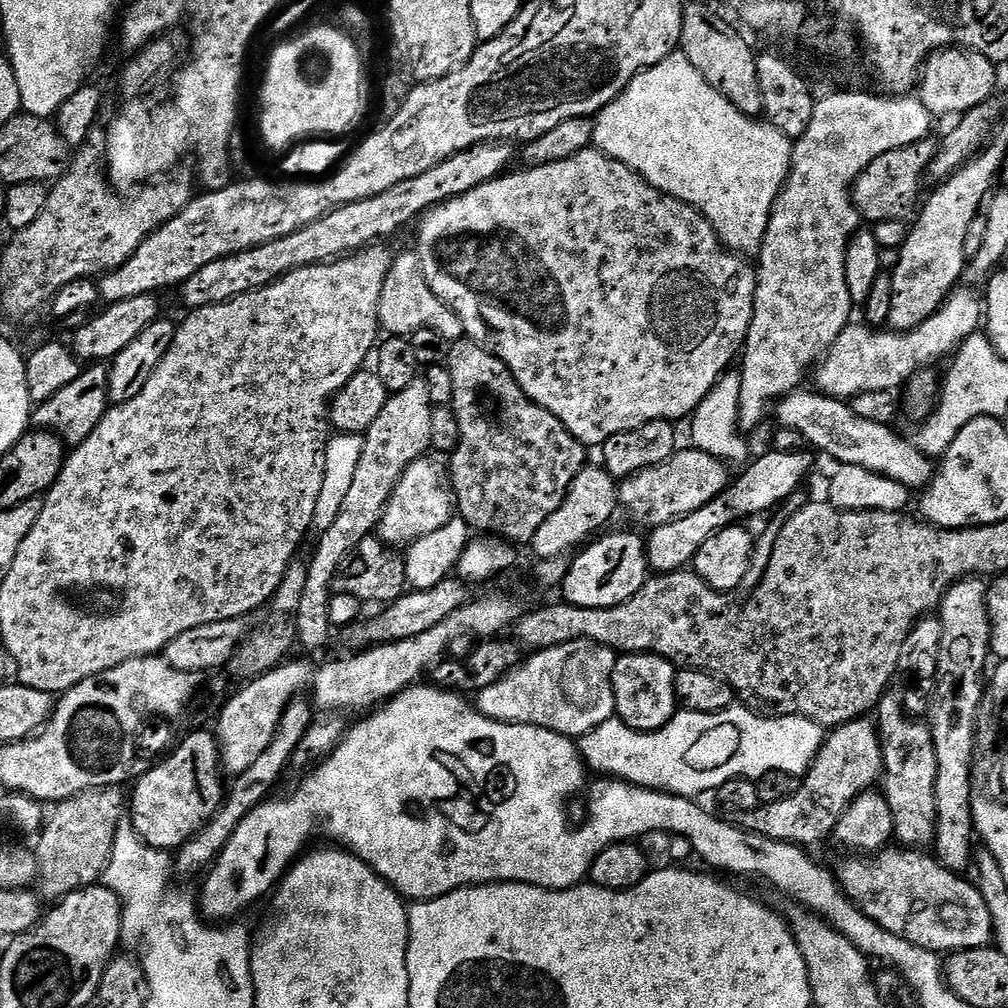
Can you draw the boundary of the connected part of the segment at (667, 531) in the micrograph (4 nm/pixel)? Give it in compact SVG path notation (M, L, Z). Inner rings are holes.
M767 450L756 461L753 459L743 469L744 474L737 481L735 479L718 498L714 498L694 513L655 527L649 533L650 538L648 536L646 540L649 569L658 574L681 571L693 561L706 539L714 538L718 530L729 528L731 524L737 522L747 521L747 516L756 516L759 512L771 513L779 509L785 500L801 491L800 483L807 478L808 471L812 468L813 453L806 451L808 450L794 452Z

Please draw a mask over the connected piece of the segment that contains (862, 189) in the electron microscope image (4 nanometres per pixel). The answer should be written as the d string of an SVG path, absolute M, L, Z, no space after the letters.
M929 138L919 140L917 144L902 146L898 150L886 150L882 158L874 158L874 162L862 170L850 189L850 204L860 211L859 219L868 220L869 225L887 220L907 221L921 203L920 187L926 184L928 167L930 162L934 162L936 146L937 141Z

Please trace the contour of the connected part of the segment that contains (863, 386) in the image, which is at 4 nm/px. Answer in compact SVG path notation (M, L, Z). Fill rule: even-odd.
M956 290L949 295L948 299L941 304L939 310L933 314L931 318L929 318L926 322L922 322L919 324L913 332L893 332L891 330L877 330L871 326L863 326L864 328L855 328L855 326L849 326L844 329L843 334L834 341L834 343L830 346L830 350L824 355L824 359L820 361L819 364L815 365L814 368L814 376L816 372L816 384L815 387L819 389L819 391L823 392L826 396L835 396L837 398L851 398L857 396L858 394L862 394L863 392L873 392L874 390L882 390L883 392L890 392L893 390L903 389L904 385L907 384L908 380L914 373L927 369L929 366L932 366L932 363L935 360L940 360L943 356L949 357L952 353L955 353L957 349L959 349L960 345L965 344L966 341L970 338L970 334L974 334L975 332L981 331L982 328L982 300L981 297L975 296L975 291L972 290L964 290L968 292L960 292L961 290Z

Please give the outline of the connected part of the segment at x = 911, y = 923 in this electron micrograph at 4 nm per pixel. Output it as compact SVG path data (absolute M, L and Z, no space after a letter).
M889 846L875 854L848 854L834 875L840 889L882 930L898 934L919 948L937 954L986 948L993 943L992 919L986 901L971 879L940 865L924 850Z

